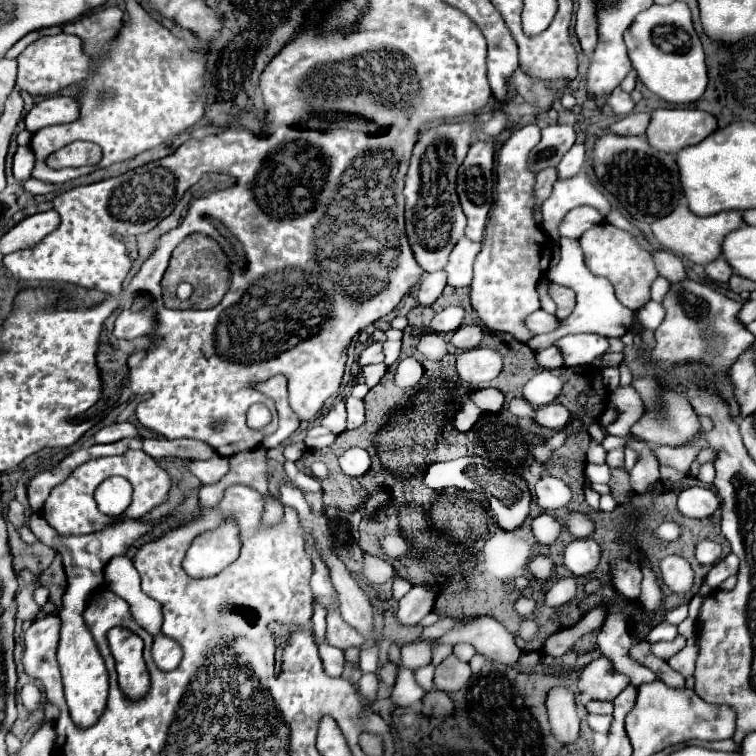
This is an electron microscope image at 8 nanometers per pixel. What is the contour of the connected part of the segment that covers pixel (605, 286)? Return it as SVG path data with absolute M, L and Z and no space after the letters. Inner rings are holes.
M562 237L559 242L561 251L561 259L558 267L552 267L546 277L554 283L560 283L560 285L566 285L570 287L574 293L576 293L576 307L572 311L570 317L562 319L560 321L560 327L550 331L550 333L544 333L544 335L536 335L532 337L526 345L532 349L532 351L538 351L538 349L546 349L550 347L556 339L568 335L568 333L596 333L596 335L602 335L602 337L622 337L626 333L642 333L644 327L642 323L638 321L638 315L632 311L632 309L626 309L622 303L616 301L616 295L614 295L614 287L602 279L602 277L596 277L592 275L588 269L586 269L584 263L584 256L577 239L569 239Z

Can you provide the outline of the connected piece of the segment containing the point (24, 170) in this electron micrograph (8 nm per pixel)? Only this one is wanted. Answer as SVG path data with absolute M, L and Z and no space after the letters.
M18 147L16 155L14 155L14 177L18 181L26 181L32 177L32 169L34 169L34 153L28 147Z

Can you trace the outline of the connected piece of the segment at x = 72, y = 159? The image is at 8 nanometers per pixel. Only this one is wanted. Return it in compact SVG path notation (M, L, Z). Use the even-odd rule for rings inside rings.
M74 141L72 145L66 145L64 149L52 153L46 163L52 169L64 169L64 167L82 167L82 165L98 165L102 159L102 151L98 145L88 141Z

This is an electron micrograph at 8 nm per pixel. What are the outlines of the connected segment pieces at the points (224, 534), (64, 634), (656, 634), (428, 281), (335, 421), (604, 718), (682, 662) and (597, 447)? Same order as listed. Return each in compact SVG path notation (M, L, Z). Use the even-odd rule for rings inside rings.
M226 521L214 531L194 539L186 553L184 569L192 577L210 577L228 567L240 553L240 537L234 521Z
M108 477L102 481L96 489L96 503L98 509L112 517L112 523L96 533L88 533L80 536L62 536L40 517L32 515L30 517L30 531L36 535L36 539L52 547L62 555L64 571L68 575L68 587L62 597L62 609L58 613L62 627L60 627L60 643L58 643L58 663L60 671L64 677L64 691L66 691L66 701L70 709L70 717L78 727L88 729L98 721L98 715L104 713L106 709L106 697L108 697L108 675L104 661L96 649L96 643L90 635L90 631L84 625L82 613L86 609L86 601L92 591L96 591L102 585L102 571L106 563L116 557L116 555L126 555L126 551L142 537L146 535L154 525L146 523L142 519L128 519L124 517L124 511L129 506L132 498L132 487L124 477Z
M660 623L660 625L656 625L644 639L646 639L648 643L658 643L658 641L672 641L676 635L678 635L678 629L676 629L674 625L670 625L670 623Z
M434 271L434 273L424 273L420 279L418 287L418 305L420 307L430 307L434 301L442 295L446 287L446 273L444 271Z
M338 403L336 409L332 409L332 415L322 417L322 425L328 427L334 435L340 435L342 431L346 431L346 409L344 409L344 403Z
M588 713L588 715L586 715L586 721L588 721L588 725L590 725L594 731L598 731L598 733L608 733L608 727L610 727L612 717L610 717L610 715L592 715L592 713Z
M692 635L686 643L686 647L682 651L678 651L672 659L668 659L670 667L676 669L678 673L682 673L684 677L690 677L694 673L694 663L698 657L698 639L696 635Z
M594 439L590 440L586 460L589 463L593 462L606 462L606 452L601 443L598 443Z

